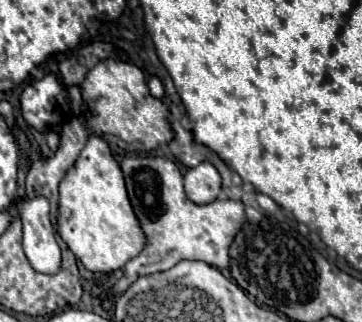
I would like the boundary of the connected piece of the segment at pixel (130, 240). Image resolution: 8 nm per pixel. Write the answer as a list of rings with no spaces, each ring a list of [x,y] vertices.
[[[97,135],[87,139],[73,169],[59,185],[57,231],[77,259],[93,273],[117,271],[145,247],[145,235],[131,209],[121,167],[109,143]]]

